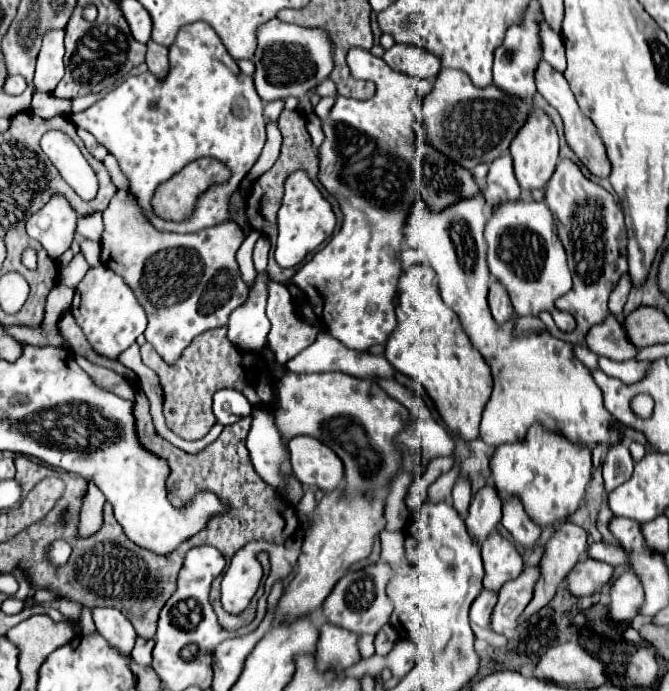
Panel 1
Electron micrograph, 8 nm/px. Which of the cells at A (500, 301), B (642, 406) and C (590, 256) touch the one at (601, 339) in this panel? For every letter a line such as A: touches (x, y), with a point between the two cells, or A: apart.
A: apart
B: apart
C: touches (592, 327)

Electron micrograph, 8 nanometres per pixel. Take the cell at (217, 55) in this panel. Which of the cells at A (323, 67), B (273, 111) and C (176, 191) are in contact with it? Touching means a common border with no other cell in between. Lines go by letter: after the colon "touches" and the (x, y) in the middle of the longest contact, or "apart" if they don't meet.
A: touches (256, 90)
B: touches (263, 113)
C: touches (200, 198)

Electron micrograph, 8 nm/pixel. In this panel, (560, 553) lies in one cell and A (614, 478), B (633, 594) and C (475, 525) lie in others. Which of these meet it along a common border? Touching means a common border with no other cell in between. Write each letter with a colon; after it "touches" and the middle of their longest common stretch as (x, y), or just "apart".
A: apart
B: apart
C: apart

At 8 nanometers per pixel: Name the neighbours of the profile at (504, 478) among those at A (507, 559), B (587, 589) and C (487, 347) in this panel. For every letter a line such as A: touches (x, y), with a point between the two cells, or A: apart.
A: apart
B: apart
C: touches (547, 430)

